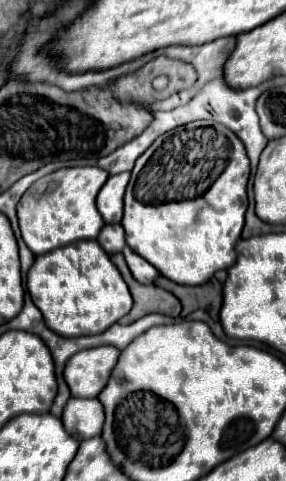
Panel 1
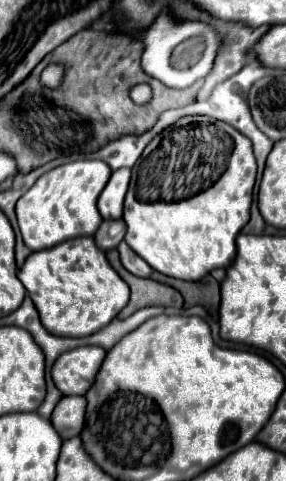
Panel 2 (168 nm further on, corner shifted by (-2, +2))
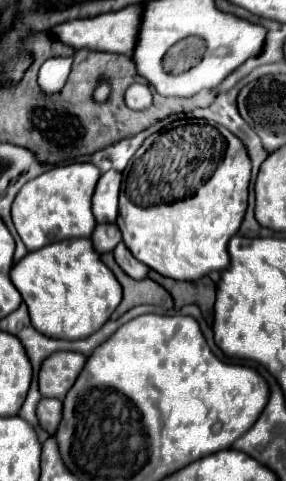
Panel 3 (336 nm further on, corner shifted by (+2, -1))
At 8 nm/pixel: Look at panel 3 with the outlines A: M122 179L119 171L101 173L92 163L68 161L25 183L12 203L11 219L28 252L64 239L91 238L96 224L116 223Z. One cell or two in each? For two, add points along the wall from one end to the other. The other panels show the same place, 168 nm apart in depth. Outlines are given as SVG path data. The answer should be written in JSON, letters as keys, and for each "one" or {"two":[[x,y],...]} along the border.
{"A":{"two":[[101,173],[90,199],[92,214],[97,223]]}}

